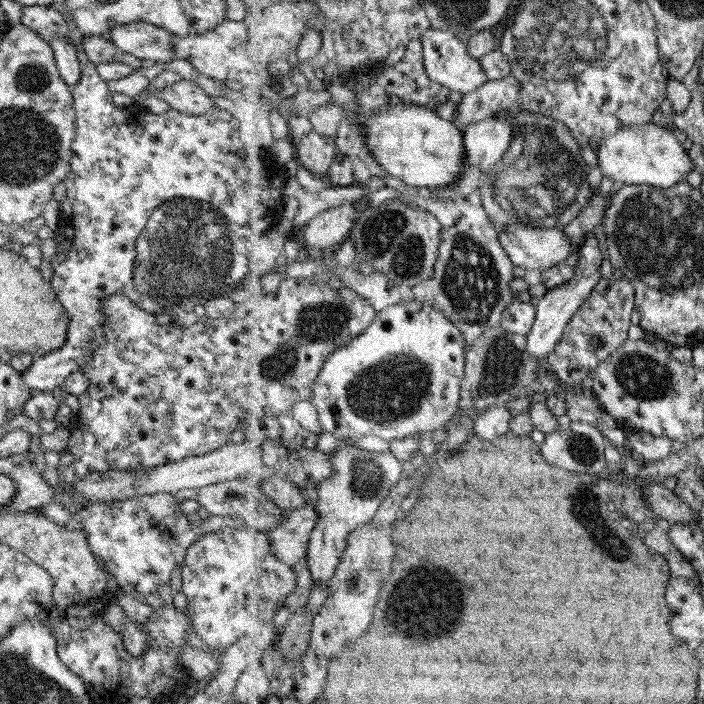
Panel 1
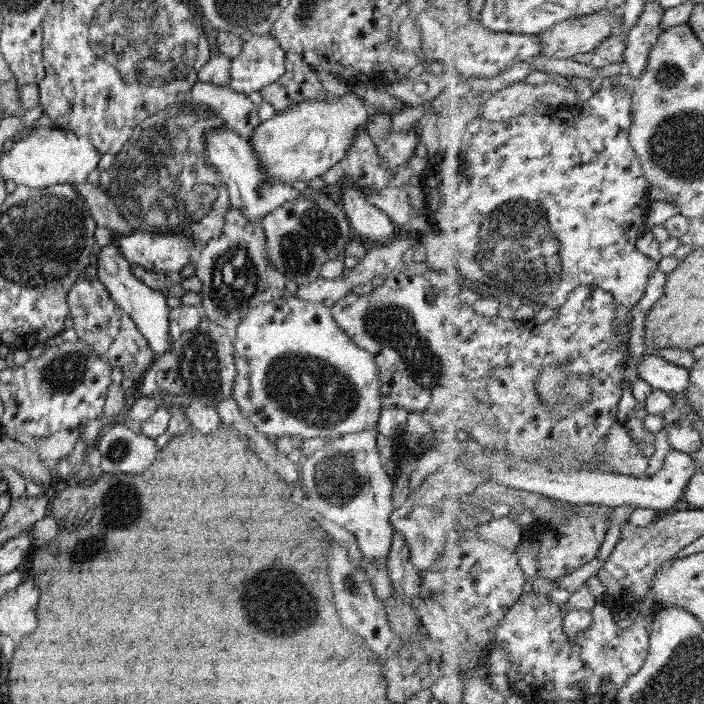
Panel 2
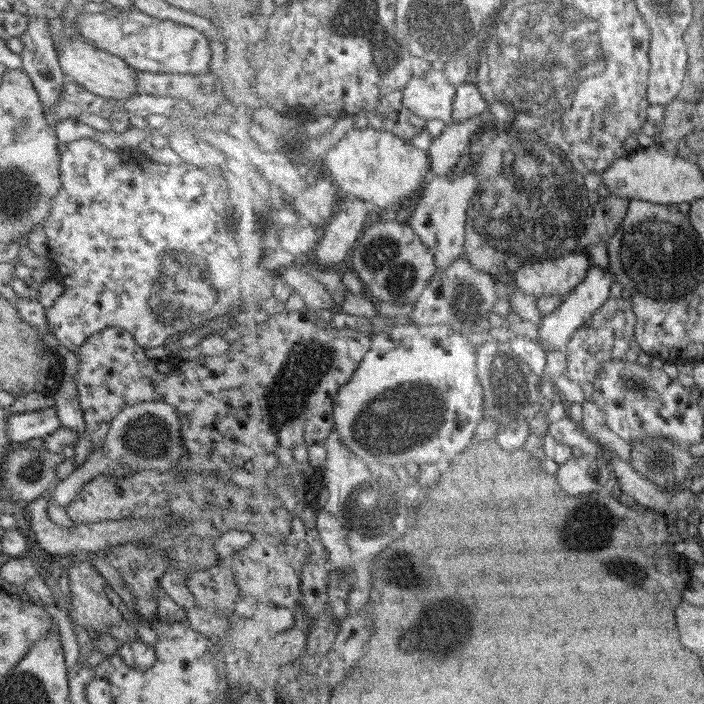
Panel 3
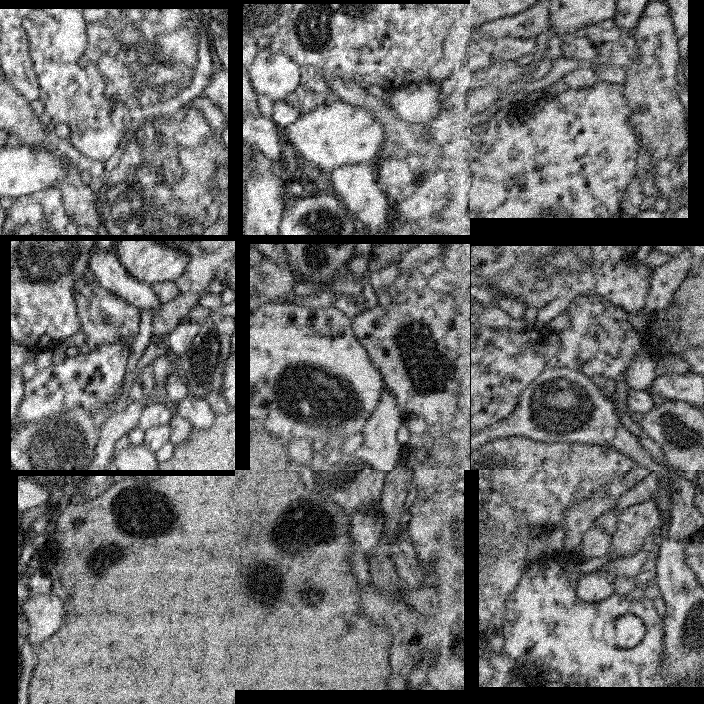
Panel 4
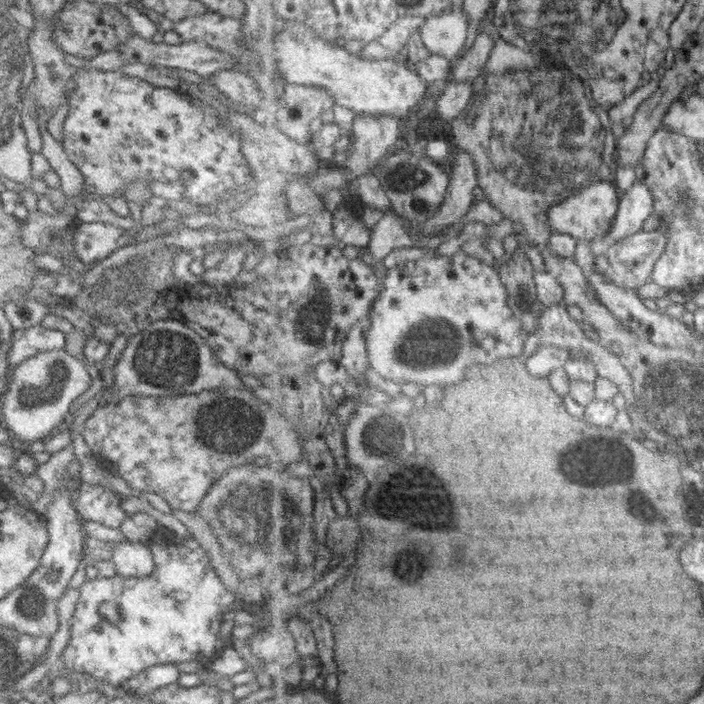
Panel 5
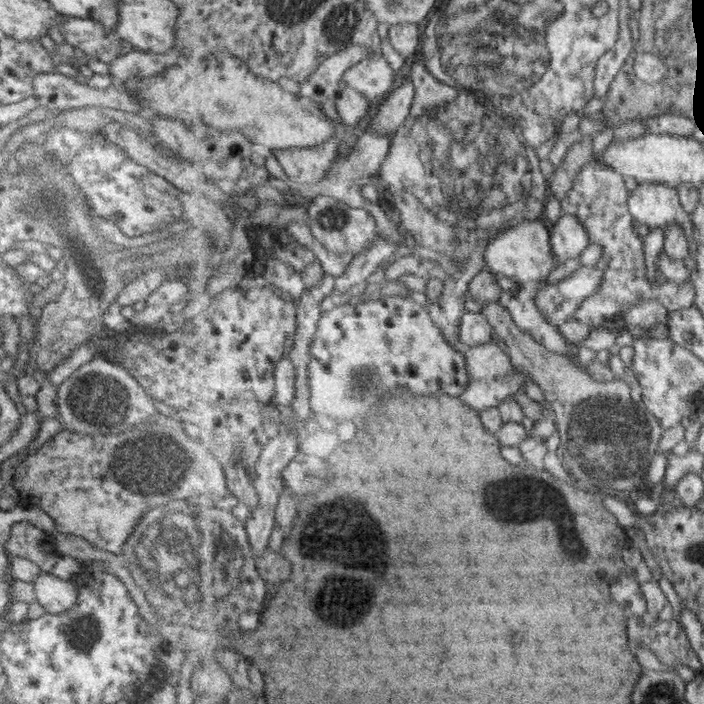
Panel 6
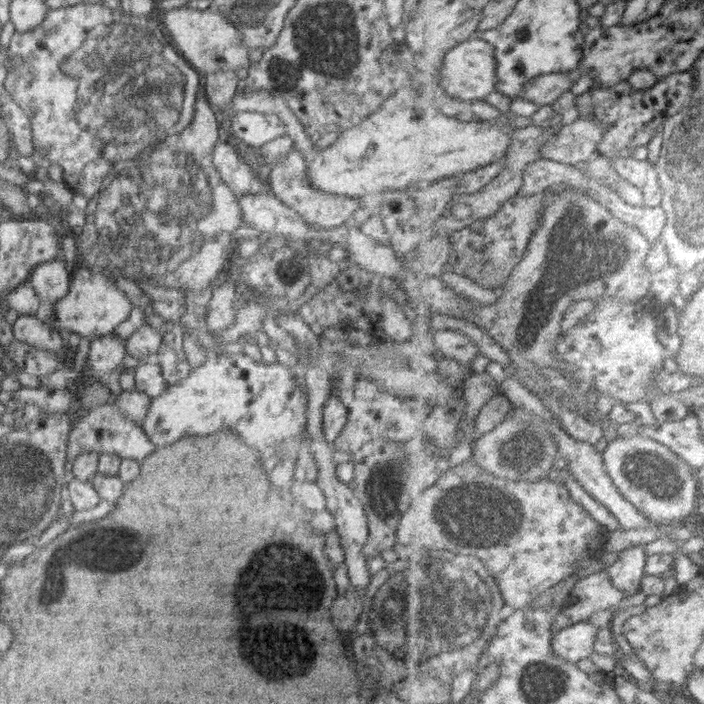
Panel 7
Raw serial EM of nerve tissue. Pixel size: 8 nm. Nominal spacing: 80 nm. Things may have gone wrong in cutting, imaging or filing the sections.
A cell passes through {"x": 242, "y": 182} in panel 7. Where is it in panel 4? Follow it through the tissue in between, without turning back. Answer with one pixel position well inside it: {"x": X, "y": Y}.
{"x": 220, "y": 90}

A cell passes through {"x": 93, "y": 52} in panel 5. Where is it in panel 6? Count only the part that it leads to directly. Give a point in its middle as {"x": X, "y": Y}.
{"x": 4, "y": 68}

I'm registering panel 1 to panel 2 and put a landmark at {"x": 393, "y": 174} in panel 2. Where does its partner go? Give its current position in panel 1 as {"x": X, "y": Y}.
{"x": 310, "y": 174}

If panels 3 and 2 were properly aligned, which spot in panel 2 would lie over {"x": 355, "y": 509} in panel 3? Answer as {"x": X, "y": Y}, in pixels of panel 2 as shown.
{"x": 355, "y": 477}

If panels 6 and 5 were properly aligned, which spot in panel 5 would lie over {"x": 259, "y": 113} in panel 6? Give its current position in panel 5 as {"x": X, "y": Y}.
{"x": 331, "y": 73}

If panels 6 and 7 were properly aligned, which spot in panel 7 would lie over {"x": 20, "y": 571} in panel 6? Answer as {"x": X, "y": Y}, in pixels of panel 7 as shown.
{"x": 600, "y": 624}

